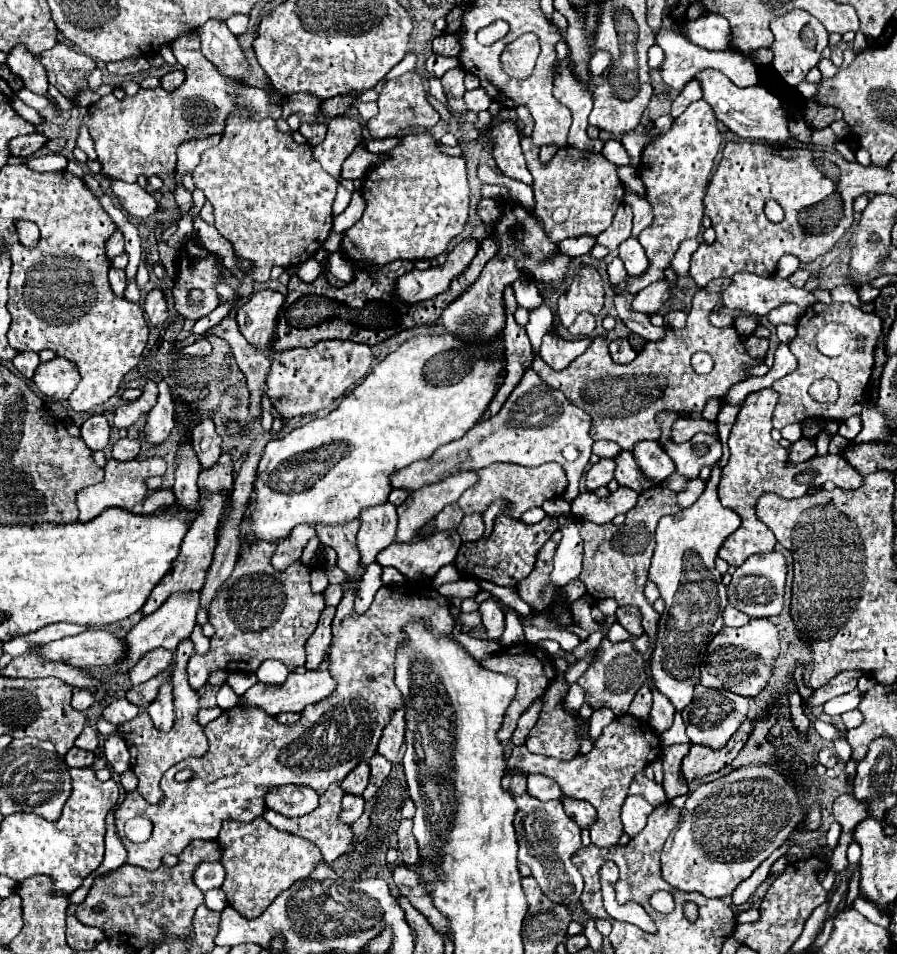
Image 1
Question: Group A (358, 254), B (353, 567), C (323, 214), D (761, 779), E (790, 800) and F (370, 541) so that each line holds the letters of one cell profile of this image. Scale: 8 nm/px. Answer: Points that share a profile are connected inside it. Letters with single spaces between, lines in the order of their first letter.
A
B
C
D E
F

